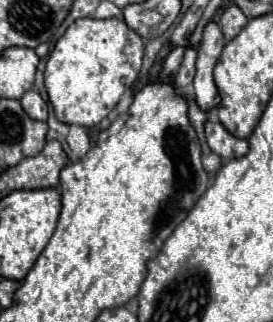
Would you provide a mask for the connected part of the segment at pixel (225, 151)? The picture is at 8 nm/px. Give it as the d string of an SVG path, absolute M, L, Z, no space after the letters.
M207 121L205 125L205 139L207 145L213 153L221 155L223 159L233 159L233 157L243 157L249 149L247 139L239 139L231 135L219 121Z

